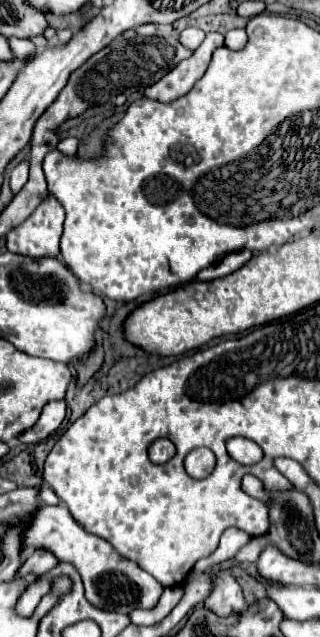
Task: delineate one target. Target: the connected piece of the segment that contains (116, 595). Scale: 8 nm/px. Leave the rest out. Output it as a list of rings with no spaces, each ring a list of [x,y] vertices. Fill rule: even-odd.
[[[40,504],[36,508],[36,514],[32,514],[32,522],[28,522],[28,526],[24,528],[20,552],[26,556],[28,552],[40,548],[50,550],[62,562],[72,562],[82,576],[86,598],[102,610],[128,614],[134,608],[154,608],[164,592],[164,586],[148,572],[144,572],[136,562],[122,558],[108,542],[104,542],[94,534],[88,534],[62,504],[58,506]]]

